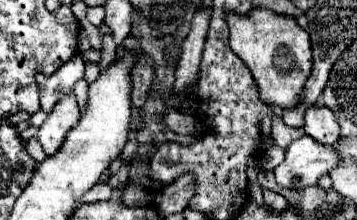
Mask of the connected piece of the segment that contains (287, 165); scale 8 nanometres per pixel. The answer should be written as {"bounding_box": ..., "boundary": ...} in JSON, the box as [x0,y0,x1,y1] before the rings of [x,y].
{"bounding_box":[274,136,338,190],"boundary":[[[302,136],[288,146],[286,160],[274,170],[276,182],[290,190],[302,190],[318,184],[318,178],[338,164],[336,154],[336,148],[318,146],[310,136]]]}

